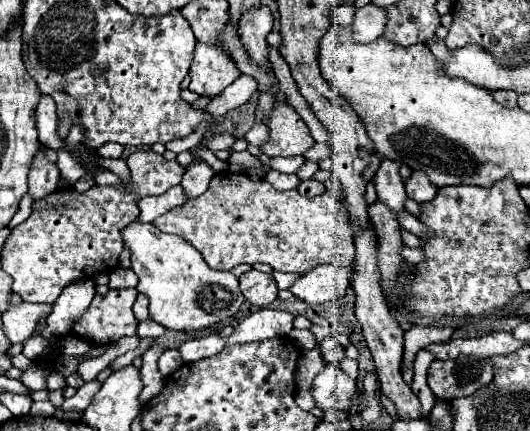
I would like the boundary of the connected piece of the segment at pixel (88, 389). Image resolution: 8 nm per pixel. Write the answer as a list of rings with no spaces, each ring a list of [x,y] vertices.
[[[98,379],[84,383],[84,385],[76,391],[74,397],[70,397],[70,399],[64,401],[64,405],[62,405],[64,411],[68,411],[68,413],[74,411],[74,413],[82,415],[82,411],[88,409],[88,405],[90,405],[92,399],[94,399],[94,393],[100,391],[100,387],[102,387],[102,381],[98,381]]]

